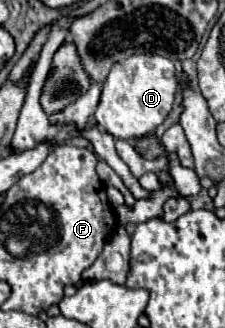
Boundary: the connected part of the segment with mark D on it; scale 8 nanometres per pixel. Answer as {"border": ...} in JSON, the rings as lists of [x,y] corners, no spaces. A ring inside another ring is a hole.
{"border":[[[134,54],[110,68],[96,108],[96,122],[114,138],[136,140],[154,132],[172,110],[178,88],[178,76],[172,60],[158,54]]]}

